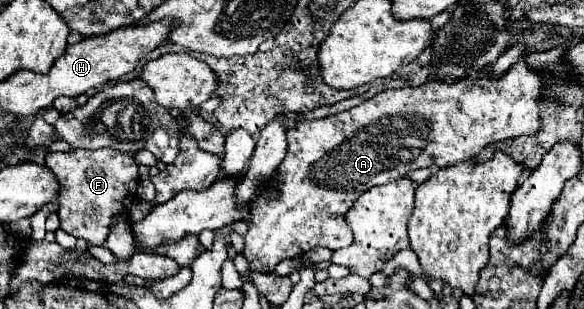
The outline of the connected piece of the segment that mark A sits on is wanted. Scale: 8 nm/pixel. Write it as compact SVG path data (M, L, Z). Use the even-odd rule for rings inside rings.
M519 60L515 66L511 66L505 74L501 74L499 78L465 78L465 80L457 80L453 84L443 84L441 80L433 80L433 82L427 82L427 84L421 84L421 86L405 86L405 88L399 88L399 90L385 90L385 92L379 92L375 94L373 98L365 100L363 104L351 108L351 110L343 110L339 114L333 114L333 116L327 116L327 118L319 118L319 120L299 120L295 124L295 128L287 130L287 156L283 158L283 164L275 170L275 176L273 176L273 182L269 188L265 188L257 198L255 202L251 204L251 210L249 210L249 232L245 236L245 248L243 248L243 254L245 258L249 260L249 266L253 270L259 270L259 272L273 272L273 268L283 260L283 258L297 258L301 254L305 254L307 250L315 248L315 246L329 246L331 250L339 250L339 248L345 248L353 242L353 234L345 222L345 212L349 210L349 206L353 206L353 202L369 188L373 186L379 186L379 184L387 184L387 182L393 182L393 180L399 180L403 176L407 176L407 172L415 170L415 168L431 168L433 164L437 168L445 168L449 164L457 164L457 162L465 162L465 160L473 160L475 154L479 154L487 144L495 144L495 142L501 142L501 140L509 140L509 138L517 138L521 134L537 134L539 128L541 128L541 116L539 116L539 104L543 102L543 94L545 94L545 88L547 88L547 74L541 74L539 70L533 70L531 66L527 66L525 60Z

